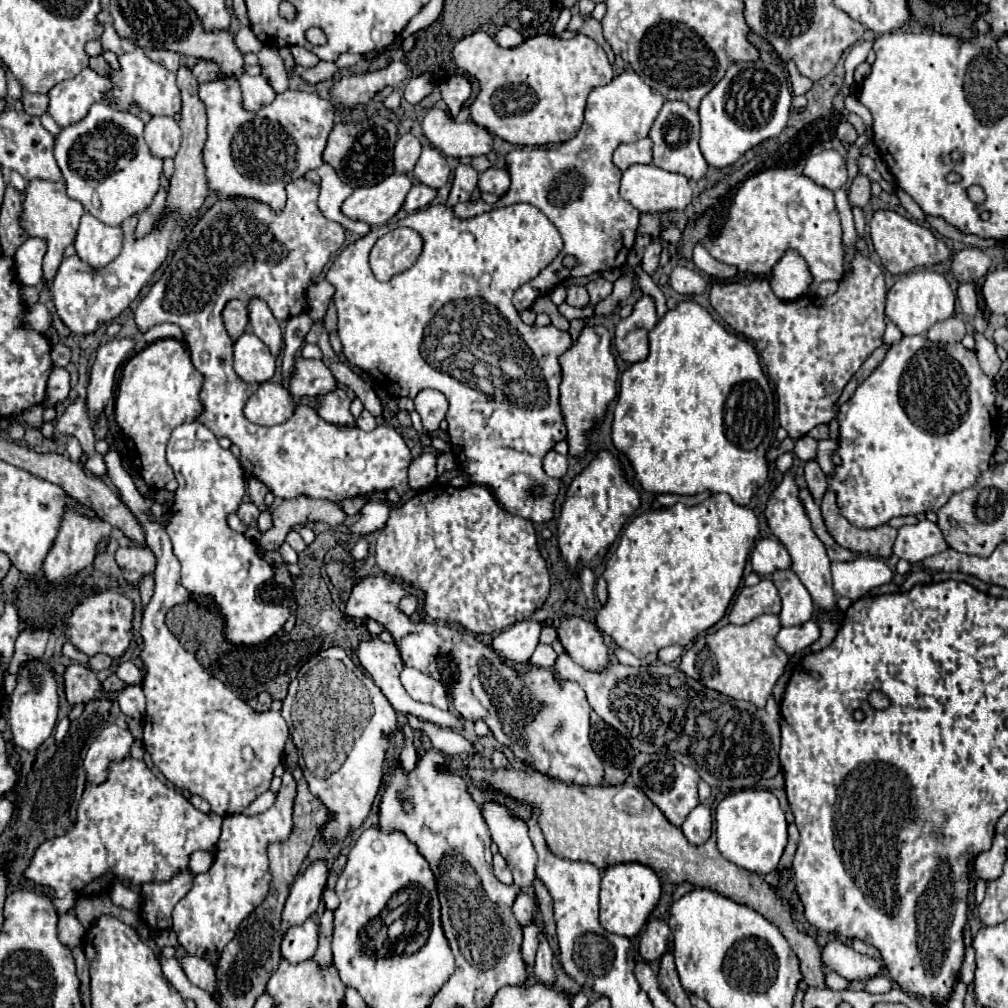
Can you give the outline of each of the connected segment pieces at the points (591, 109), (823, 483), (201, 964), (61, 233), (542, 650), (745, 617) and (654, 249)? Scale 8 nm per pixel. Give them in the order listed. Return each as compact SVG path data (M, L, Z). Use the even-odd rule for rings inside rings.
M626 70L610 84L590 92L584 124L572 140L560 144L560 148L516 148L514 152L506 154L512 184L496 204L468 200L452 208L458 218L474 218L492 210L494 206L502 208L528 202L542 210L546 218L558 228L564 248L550 266L546 266L536 278L522 284L514 292L514 306L518 310L528 310L538 296L548 294L560 280L570 276L590 276L594 272L624 266L636 238L640 212L620 198L618 188L622 174L618 174L618 168L616 174L612 174L612 152L622 142L636 142L648 136L648 130L654 124L662 104L664 96L660 96L660 92L644 84L636 72ZM568 258L574 258L574 266L564 264Z
M808 460L804 466L804 478L808 484L808 490L812 492L814 500L822 500L824 492L828 490L828 480L824 476L824 472L820 470L820 466L816 464L816 460Z
M182 956L178 960L180 960L184 974L188 976L192 984L200 986L202 990L210 994L216 992L216 974L214 974L212 964L208 964L204 958L198 958L198 956Z
M30 180L24 190L24 204L22 204L22 216L20 226L24 228L26 236L40 238L46 242L46 256L42 266L42 286L50 288L52 280L56 278L64 248L74 242L76 228L80 222L80 216L84 214L84 206L78 200L72 200L66 190L62 190L64 184L50 182L50 180Z
M540 644L534 654L530 656L530 664L532 666L540 666L540 668L552 668L552 664L556 662L556 652L552 646L546 646L546 644Z
M760 580L756 586L746 586L738 594L732 610L730 610L730 622L736 626L752 622L760 614L780 614L782 600L778 596L776 586L772 580Z
M650 242L644 248L644 256L642 256L642 270L644 272L648 272L648 274L656 272L658 260L660 260L660 252L662 252L662 246L658 242Z

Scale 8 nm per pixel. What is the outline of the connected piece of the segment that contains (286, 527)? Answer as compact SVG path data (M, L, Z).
M296 496L292 500L284 500L280 506L272 510L274 528L262 534L260 546L264 550L276 550L284 542L286 534L296 524L322 520L330 526L338 526L346 520L346 512L338 502L330 500L312 500L310 496Z

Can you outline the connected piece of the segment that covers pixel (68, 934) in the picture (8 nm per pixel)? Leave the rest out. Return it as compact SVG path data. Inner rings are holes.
M74 912L60 914L60 918L58 918L58 938L64 946L68 946L68 948L78 946L80 940L82 940L82 934L84 934L84 926L74 916Z

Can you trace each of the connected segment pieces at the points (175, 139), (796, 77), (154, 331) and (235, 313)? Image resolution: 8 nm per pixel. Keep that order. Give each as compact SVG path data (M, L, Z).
M154 116L144 130L150 152L158 158L174 158L180 148L180 126L170 116Z
M788 62L788 72L790 72L790 84L792 84L792 90L794 94L806 94L810 88L812 88L812 80L808 80L806 76L802 76L798 70L796 70L796 64Z
M158 324L158 326L152 326L148 332L142 334L142 338L150 344L158 338L176 338L176 340L182 340L182 330L176 326L176 324Z
M230 300L222 312L226 330L230 338L236 342L248 328L248 308L240 300Z

